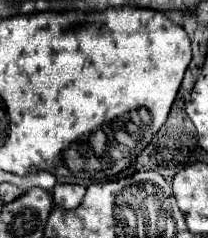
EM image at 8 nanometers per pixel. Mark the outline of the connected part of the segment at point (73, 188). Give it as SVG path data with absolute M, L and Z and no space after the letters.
M55 185L53 201L61 209L75 209L85 195L85 187L81 185Z

